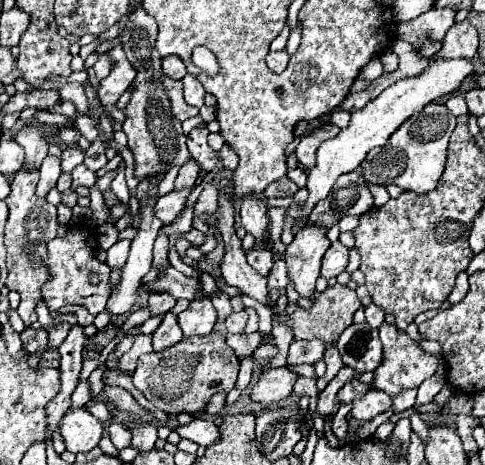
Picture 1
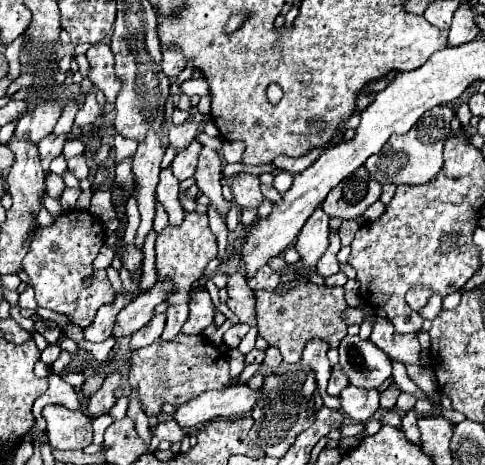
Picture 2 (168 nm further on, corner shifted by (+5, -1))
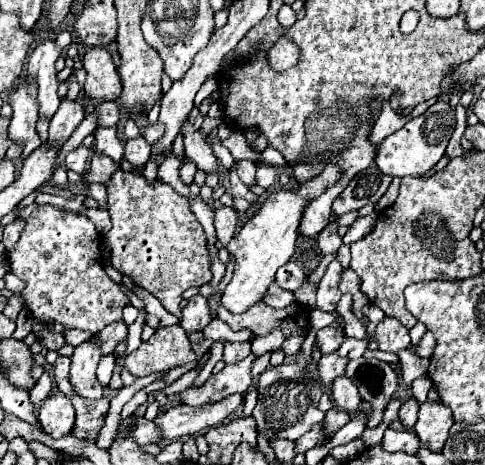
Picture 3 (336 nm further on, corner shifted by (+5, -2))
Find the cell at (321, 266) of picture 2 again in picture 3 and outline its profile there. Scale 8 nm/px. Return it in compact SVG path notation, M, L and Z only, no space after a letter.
M324 229L324 231L318 235L320 257L324 257L324 255L334 255L340 245L342 245L342 237L340 237L338 233L334 233L334 229Z

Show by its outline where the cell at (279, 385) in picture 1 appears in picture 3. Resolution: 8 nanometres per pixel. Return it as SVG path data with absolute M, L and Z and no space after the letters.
M234 393L224 397L218 403L204 405L204 407L190 407L190 405L176 405L164 413L160 413L154 421L162 429L162 437L172 441L178 437L188 437L194 433L202 433L212 425L222 423L230 413L234 413L242 405L244 397Z

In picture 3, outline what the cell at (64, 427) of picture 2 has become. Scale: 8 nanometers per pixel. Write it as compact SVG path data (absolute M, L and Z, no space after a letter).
M54 393L42 403L38 411L38 421L42 431L46 431L54 439L60 439L72 435L76 413L64 393Z

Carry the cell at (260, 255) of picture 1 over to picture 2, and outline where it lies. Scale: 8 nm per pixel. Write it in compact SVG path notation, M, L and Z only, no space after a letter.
M262 266L256 276L252 280L248 280L248 286L250 290L268 290L268 292L274 292L280 284L280 276L270 268L270 266Z

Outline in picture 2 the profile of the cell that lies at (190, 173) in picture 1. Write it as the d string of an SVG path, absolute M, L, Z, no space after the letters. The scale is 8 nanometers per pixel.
M194 140L186 150L182 150L174 162L172 162L172 172L178 180L186 180L192 178L194 170L196 170L196 162L198 162L198 152L200 152L202 144L198 140Z

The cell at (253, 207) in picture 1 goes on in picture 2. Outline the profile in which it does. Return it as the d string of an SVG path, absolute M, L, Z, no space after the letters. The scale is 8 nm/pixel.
M244 172L234 176L232 192L234 192L236 204L240 204L242 208L258 208L258 204L264 198L260 192L260 178Z

